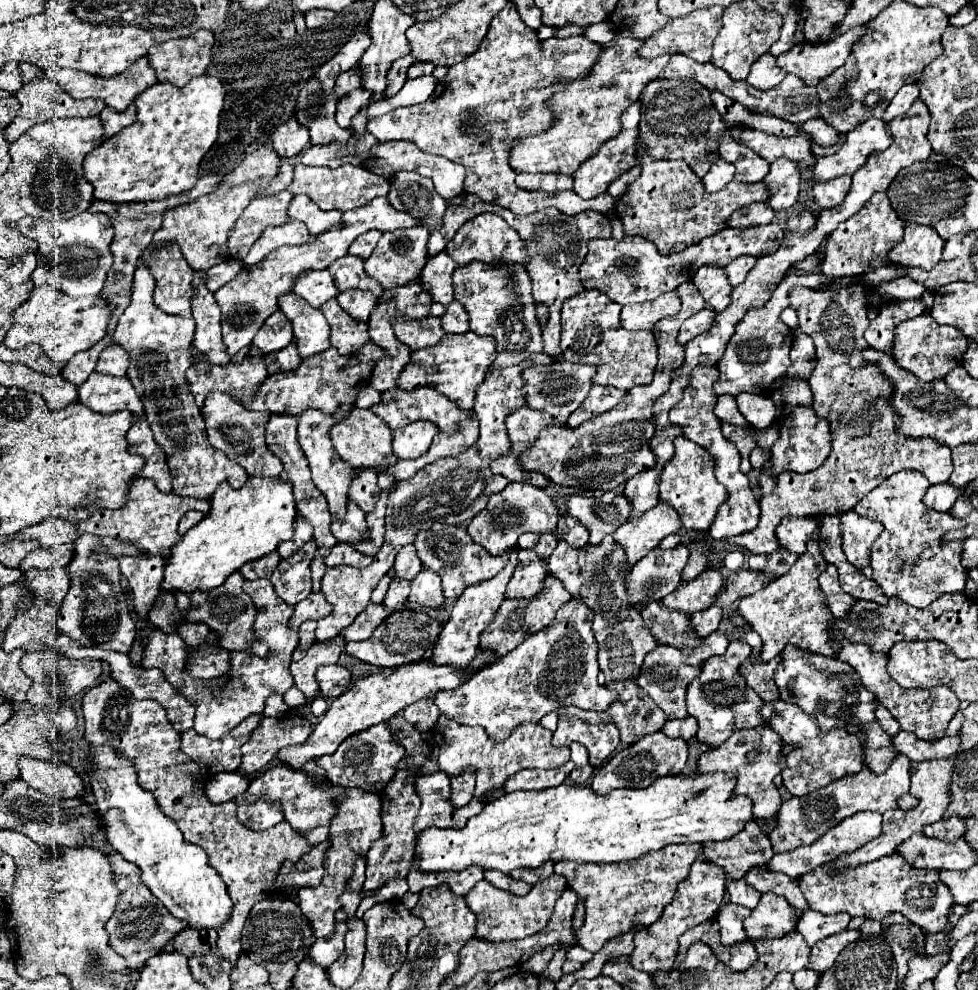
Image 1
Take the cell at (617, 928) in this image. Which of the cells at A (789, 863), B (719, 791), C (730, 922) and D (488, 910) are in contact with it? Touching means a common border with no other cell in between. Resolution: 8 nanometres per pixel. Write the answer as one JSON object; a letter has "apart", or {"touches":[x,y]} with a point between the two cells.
{"A":"apart","B":{"touches":[631,859]},"C":"apart","D":{"touches":[564,877]}}

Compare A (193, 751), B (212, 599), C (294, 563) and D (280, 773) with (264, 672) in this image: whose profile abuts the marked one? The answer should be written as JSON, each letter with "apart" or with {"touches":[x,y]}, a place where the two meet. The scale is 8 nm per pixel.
{"A":{"touches":[228,732]},"B":{"touches":[252,629]},"C":{"touches":[277,594]},"D":"apart"}

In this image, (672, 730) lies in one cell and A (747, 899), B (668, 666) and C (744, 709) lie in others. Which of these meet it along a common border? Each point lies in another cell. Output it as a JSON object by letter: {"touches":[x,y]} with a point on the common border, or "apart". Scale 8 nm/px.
{"A":"apart","B":{"touches":[678,718]},"C":{"touches":[696,721]}}

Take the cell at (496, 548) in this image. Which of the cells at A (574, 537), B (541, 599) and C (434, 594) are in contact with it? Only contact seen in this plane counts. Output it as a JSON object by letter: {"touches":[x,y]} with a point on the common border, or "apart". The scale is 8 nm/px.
{"A":{"touches":[557,523]},"B":"apart","C":"apart"}

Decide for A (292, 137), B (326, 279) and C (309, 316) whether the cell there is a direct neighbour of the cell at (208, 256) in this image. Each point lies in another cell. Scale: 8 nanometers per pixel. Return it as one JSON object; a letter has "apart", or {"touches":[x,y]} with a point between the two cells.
{"A":{"touches":[274,148]},"B":"apart","C":"apart"}

